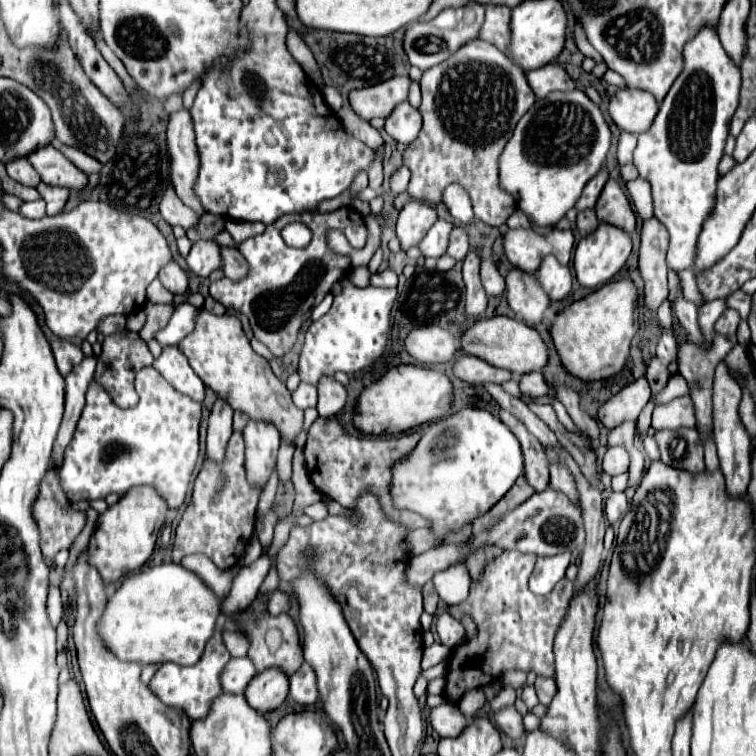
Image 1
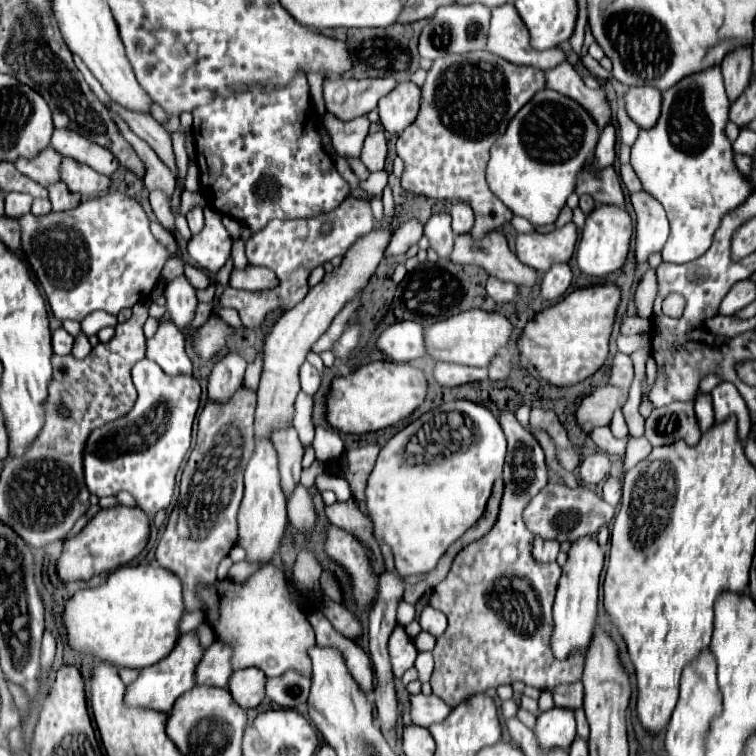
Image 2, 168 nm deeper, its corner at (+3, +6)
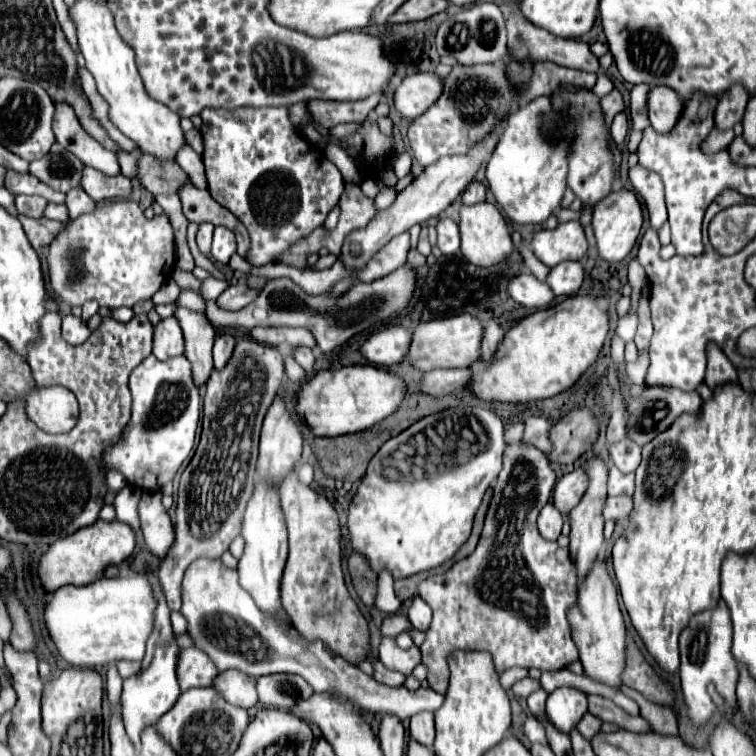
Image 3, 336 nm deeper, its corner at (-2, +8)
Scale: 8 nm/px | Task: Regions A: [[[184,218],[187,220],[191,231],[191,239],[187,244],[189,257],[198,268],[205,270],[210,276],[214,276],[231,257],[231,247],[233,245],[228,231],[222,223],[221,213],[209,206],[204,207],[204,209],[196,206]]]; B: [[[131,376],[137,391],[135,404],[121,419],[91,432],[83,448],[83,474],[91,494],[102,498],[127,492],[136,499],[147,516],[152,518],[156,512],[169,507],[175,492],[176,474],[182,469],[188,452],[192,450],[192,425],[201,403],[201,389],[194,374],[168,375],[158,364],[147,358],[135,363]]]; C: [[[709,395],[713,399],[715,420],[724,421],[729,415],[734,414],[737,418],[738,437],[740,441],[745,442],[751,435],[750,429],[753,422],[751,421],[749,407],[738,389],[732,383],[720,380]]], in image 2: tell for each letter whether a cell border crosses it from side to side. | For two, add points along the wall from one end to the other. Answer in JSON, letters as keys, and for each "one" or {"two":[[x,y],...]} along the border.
{"A":{"two":[[203,209],[203,227],[191,237]]},"B":"one","C":"one"}

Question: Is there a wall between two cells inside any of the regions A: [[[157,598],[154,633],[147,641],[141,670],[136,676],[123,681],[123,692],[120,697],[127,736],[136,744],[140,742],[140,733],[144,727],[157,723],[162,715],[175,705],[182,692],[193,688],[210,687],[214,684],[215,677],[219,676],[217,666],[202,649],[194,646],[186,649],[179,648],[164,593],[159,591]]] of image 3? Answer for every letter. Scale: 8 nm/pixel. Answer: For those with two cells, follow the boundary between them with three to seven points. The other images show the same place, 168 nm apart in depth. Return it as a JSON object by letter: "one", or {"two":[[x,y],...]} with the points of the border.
{"A":{"two":[[182,649],[178,653],[177,662],[178,685],[182,691]]}}

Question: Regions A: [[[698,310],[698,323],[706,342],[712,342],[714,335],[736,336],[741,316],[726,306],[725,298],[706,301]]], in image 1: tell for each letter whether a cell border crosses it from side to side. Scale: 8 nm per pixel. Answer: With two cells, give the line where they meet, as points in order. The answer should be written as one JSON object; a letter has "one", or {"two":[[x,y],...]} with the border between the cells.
{"A":{"two":[[727,307],[714,323],[714,334]]}}

